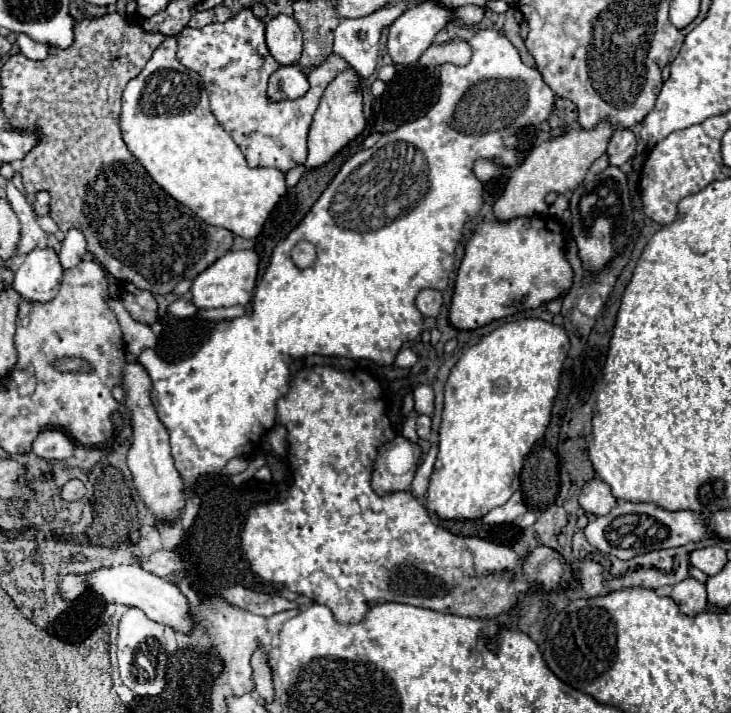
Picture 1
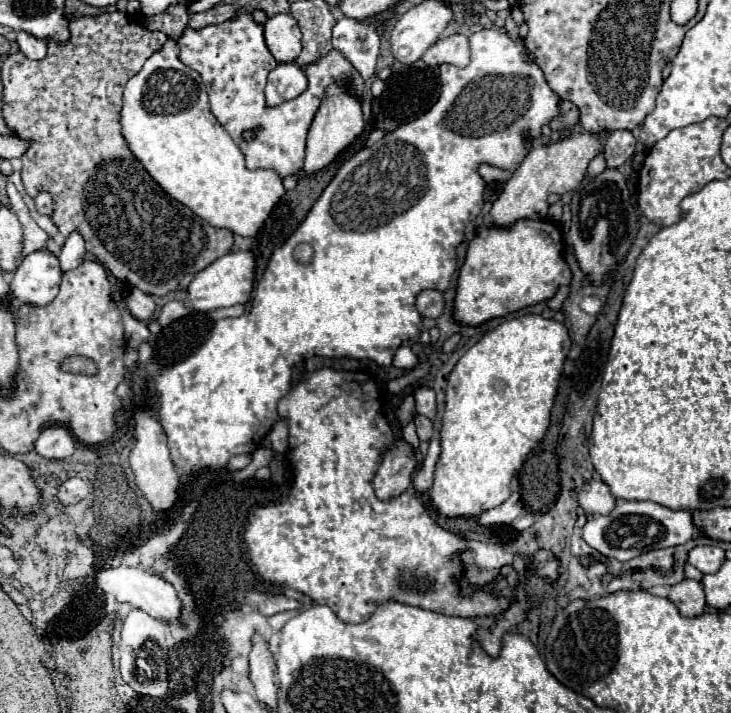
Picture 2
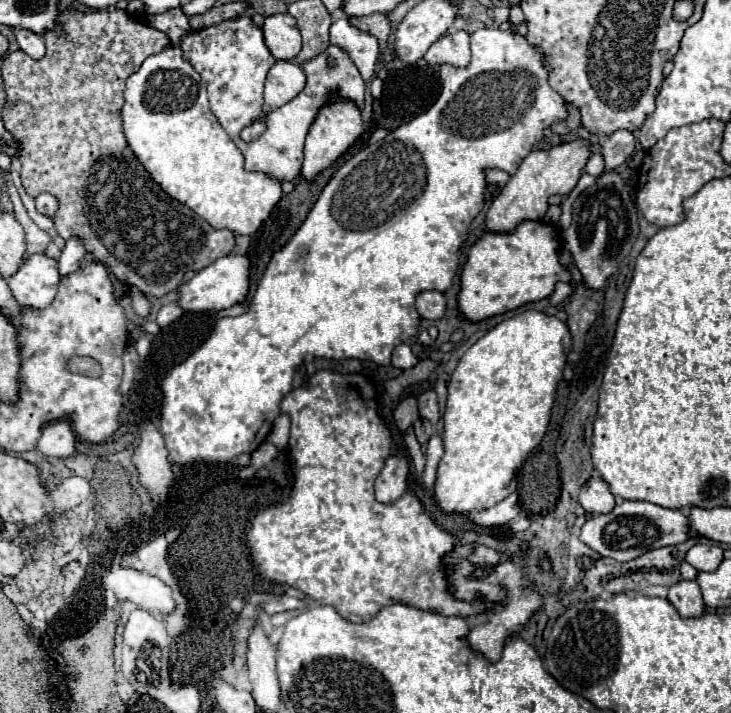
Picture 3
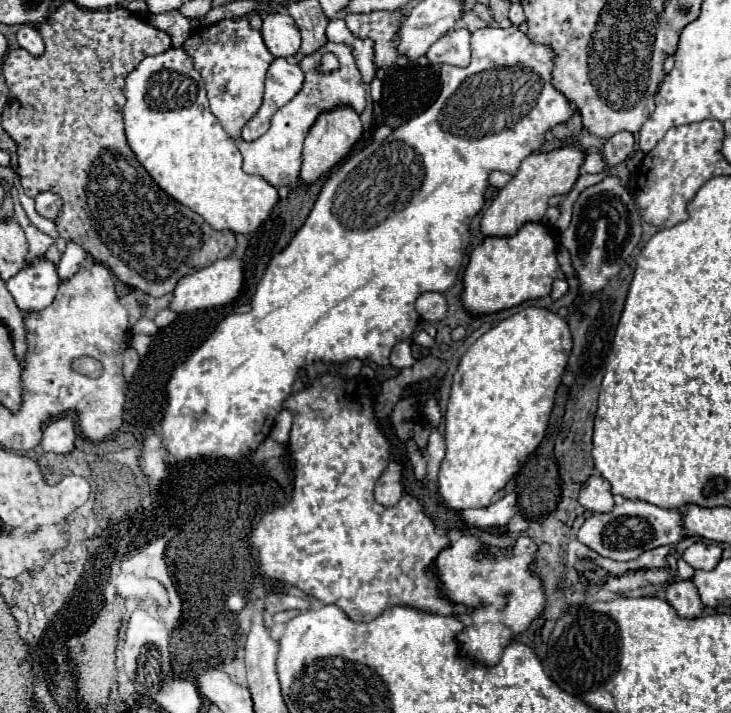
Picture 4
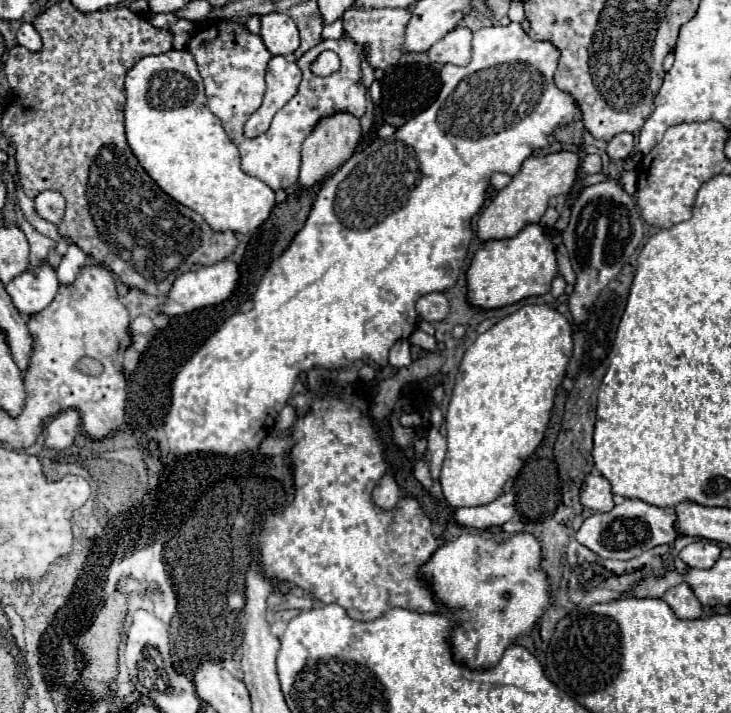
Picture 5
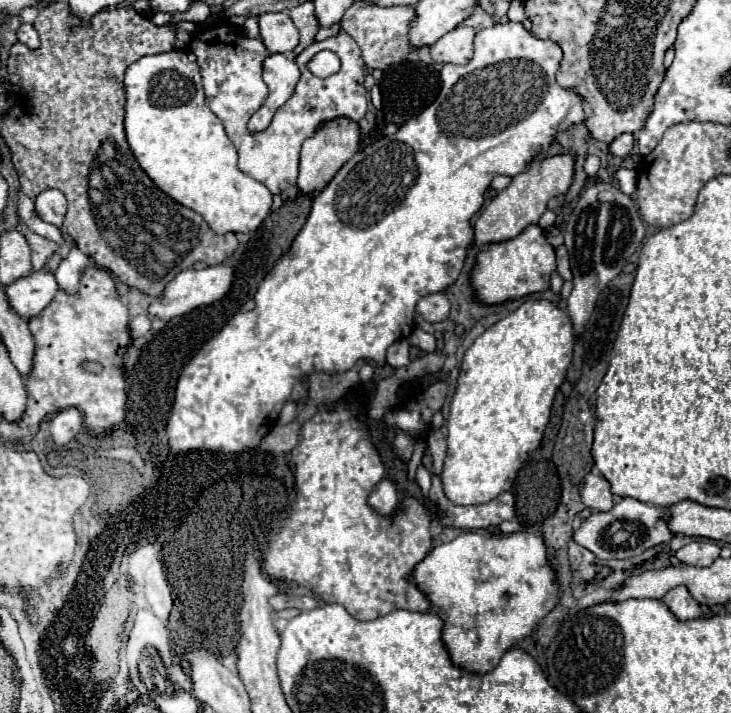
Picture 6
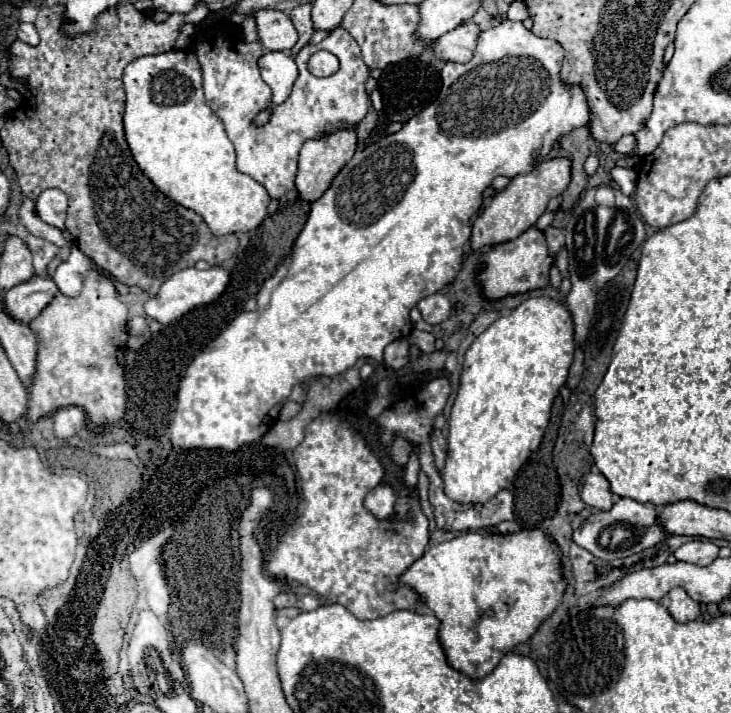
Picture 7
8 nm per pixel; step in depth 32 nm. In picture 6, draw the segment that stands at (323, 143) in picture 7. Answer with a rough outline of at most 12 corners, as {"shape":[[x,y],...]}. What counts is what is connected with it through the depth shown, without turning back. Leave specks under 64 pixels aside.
{"shape":[[338,118],[304,140],[298,188],[318,196],[358,150],[358,124]]}

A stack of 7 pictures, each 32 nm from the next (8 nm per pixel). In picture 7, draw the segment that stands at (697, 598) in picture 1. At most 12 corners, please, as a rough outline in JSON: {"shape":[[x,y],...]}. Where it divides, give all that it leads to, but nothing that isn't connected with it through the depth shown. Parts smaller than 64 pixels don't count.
{"shape":[[672,588],[660,604],[676,622],[700,616],[684,588]]}

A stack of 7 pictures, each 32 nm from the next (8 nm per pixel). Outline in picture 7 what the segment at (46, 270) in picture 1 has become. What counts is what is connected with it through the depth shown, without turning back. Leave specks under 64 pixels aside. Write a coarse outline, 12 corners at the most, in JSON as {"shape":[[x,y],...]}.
{"shape":[[34,276],[4,292],[4,312],[30,324],[56,296]]}

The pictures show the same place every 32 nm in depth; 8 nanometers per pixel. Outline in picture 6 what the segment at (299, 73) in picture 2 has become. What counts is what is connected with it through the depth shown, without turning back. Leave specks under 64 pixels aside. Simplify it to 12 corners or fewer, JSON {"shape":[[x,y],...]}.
{"shape":[[268,54],[262,76],[270,88],[264,106],[250,118],[252,132],[270,124],[276,108],[294,94],[296,62]]}

